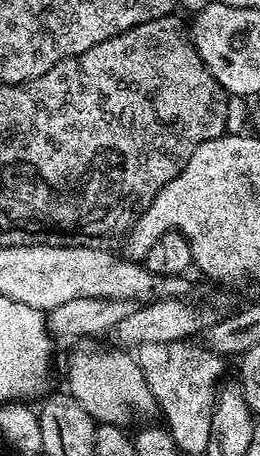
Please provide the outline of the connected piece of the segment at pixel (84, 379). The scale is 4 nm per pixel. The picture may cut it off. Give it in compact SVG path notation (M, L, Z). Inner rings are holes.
M91 342L77 344L68 363L66 389L82 409L99 424L108 423L123 427L128 425L127 422L133 415L148 415L152 411L154 413L157 410L156 399L150 393L137 358L124 349L113 347L110 351L104 351L92 349L88 343Z

